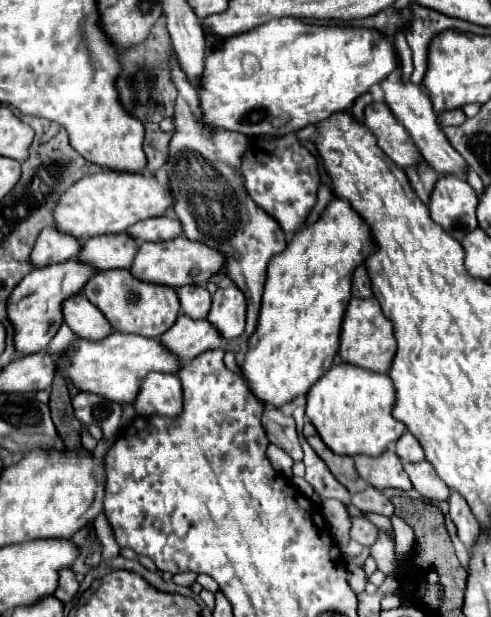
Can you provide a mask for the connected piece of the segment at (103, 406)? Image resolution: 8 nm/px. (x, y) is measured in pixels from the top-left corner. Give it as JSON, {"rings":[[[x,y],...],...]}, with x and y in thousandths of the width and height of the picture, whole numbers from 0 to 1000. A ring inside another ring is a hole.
{"rings":[[[159,637],[147,647],[147,660],[155,676],[171,689],[200,689],[212,702],[212,715],[228,712],[240,695],[244,695],[244,679],[248,679],[248,656],[236,650],[220,650],[204,640],[191,637]]]}

